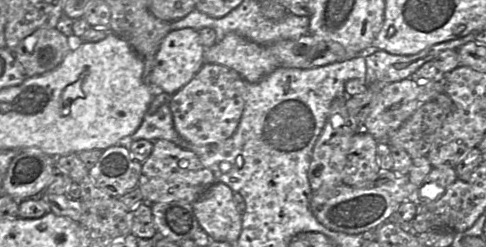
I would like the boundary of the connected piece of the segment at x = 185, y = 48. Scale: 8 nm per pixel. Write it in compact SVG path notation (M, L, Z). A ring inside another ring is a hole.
M184 28L171 31L155 55L151 85L157 92L174 95L186 86L204 65L200 32Z

